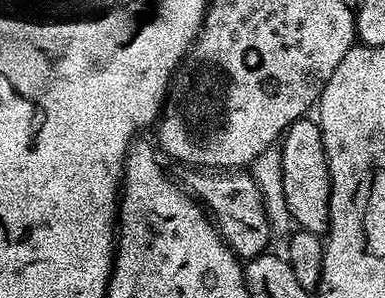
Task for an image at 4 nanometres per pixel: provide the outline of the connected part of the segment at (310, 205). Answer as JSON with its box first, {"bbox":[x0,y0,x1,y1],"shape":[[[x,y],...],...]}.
{"bbox":[278,117,330,236],"shape":[[[312,117],[295,119],[279,140],[278,150],[282,161],[282,193],[286,193],[286,209],[290,209],[293,224],[301,231],[323,236],[330,217],[330,169],[319,122]]]}

